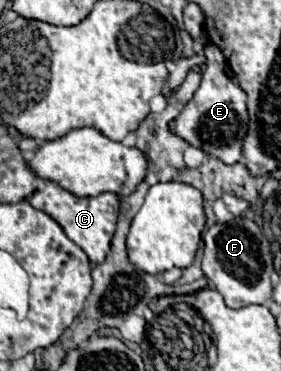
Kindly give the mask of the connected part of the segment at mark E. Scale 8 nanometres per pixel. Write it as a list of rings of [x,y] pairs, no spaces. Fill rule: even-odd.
[[[206,44],[204,54],[206,54],[206,70],[202,74],[202,82],[192,100],[170,122],[170,130],[188,144],[222,160],[224,164],[236,164],[242,160],[242,142],[248,130],[246,92],[236,82],[226,78],[222,52],[218,52],[214,44]]]

